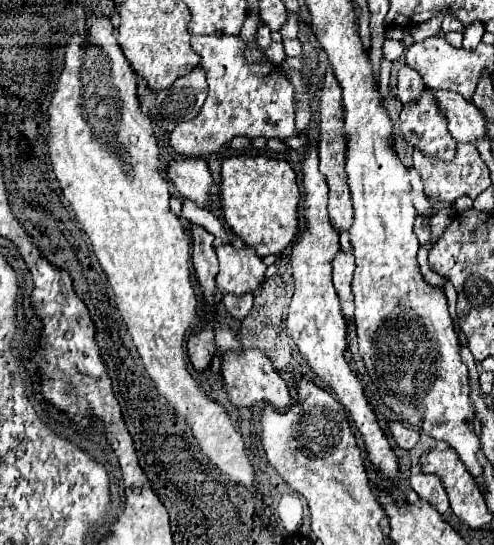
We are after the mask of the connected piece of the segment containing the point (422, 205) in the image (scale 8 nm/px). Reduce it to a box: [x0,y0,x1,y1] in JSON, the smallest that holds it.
[408,166,434,217]

